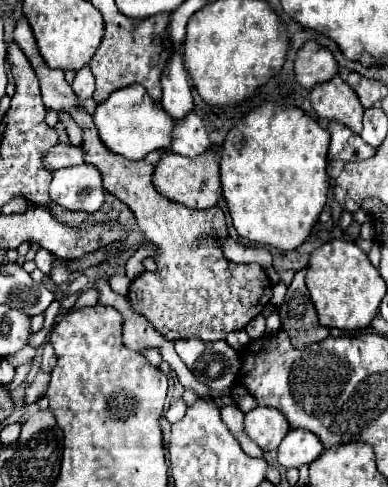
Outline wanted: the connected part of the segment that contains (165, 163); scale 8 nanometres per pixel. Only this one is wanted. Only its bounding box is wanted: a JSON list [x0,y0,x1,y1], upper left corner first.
[154,148,222,208]

